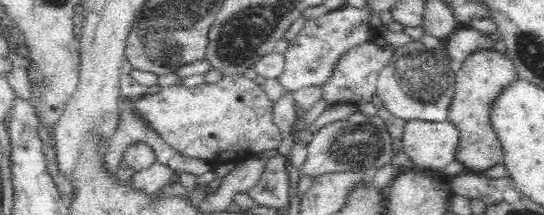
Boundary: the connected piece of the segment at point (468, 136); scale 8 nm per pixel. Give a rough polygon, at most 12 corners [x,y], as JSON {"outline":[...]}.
{"outline":[[475,49],[456,73],[448,119],[457,160],[503,161],[490,111],[517,78],[512,59]]}

